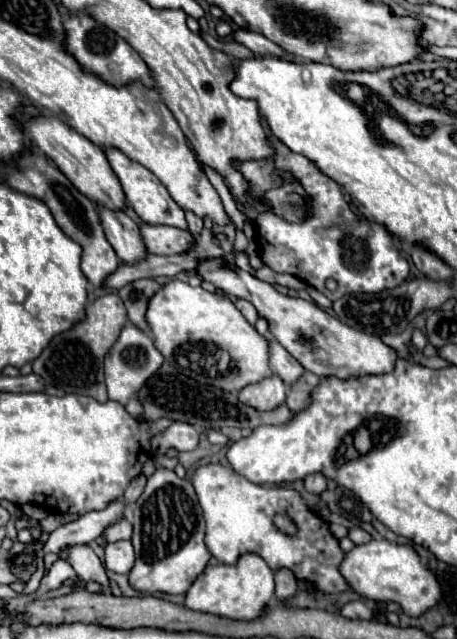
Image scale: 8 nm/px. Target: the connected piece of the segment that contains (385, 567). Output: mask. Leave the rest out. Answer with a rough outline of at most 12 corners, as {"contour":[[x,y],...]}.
{"contour":[[355,545],[339,573],[359,597],[409,617],[441,599],[409,545]]}

